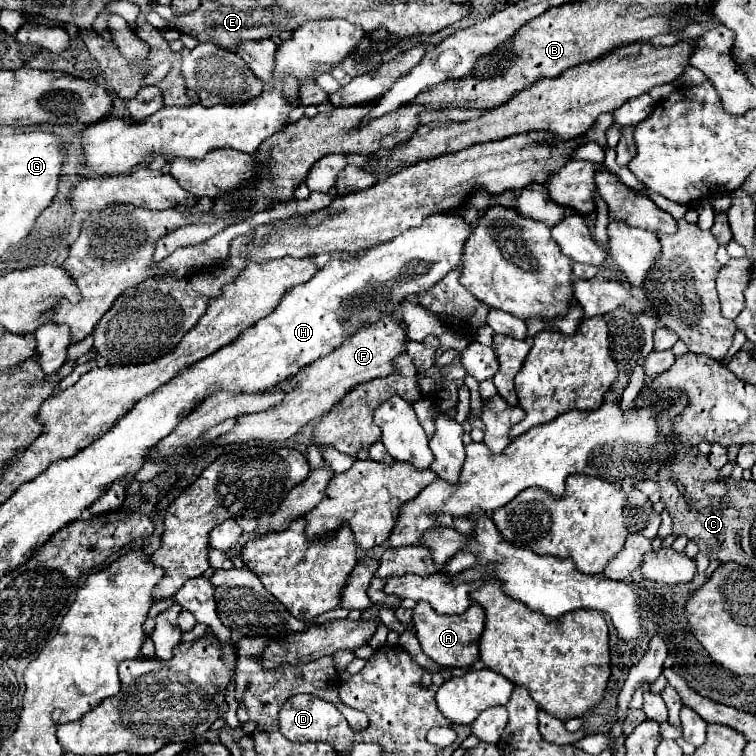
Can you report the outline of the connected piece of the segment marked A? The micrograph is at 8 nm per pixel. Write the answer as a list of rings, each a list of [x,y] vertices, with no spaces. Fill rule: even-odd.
[[[418,601],[414,607],[414,625],[416,625],[416,637],[422,645],[422,651],[436,661],[442,667],[470,667],[474,661],[478,661],[478,639],[484,629],[484,609],[480,605],[472,603],[468,611],[462,615],[440,615],[436,613],[426,601]],[[480,611],[482,611],[482,623],[480,623]]]

